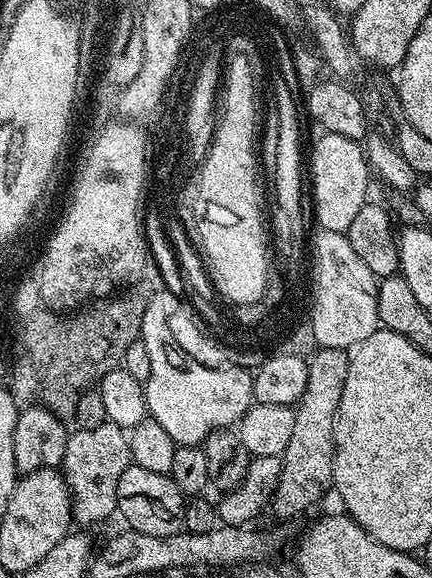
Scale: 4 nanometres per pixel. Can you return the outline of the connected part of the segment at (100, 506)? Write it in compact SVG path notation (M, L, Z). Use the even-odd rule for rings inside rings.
M113 422L77 429L68 436L61 474L71 494L72 520L78 526L89 527L85 525L99 523L116 512L119 476L129 464L132 464L129 436L126 430Z

